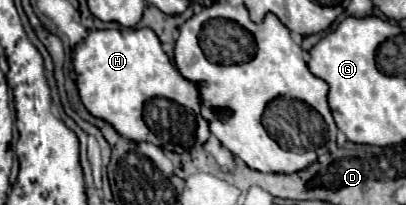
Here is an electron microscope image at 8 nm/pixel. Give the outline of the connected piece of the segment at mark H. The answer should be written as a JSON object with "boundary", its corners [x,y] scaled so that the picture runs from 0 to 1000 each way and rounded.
{"boundary":[[[372,141],[219,151],[219,171],[180,249],[180,327],[190,356],[190,434],[214,541],[273,600],[283,639],[308,678],[328,698],[362,688],[431,746],[456,746],[475,717],[505,707],[515,678],[515,600],[490,551],[490,415],[441,356],[431,307],[421,307],[416,268],[401,249],[392,180]]]}

